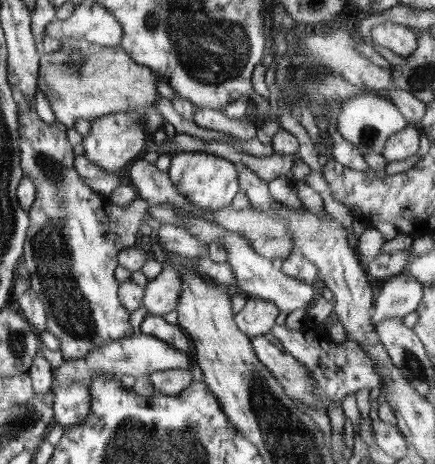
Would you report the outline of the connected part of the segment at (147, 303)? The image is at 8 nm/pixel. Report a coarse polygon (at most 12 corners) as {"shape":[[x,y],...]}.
{"shape":[[164,264],[147,283],[141,306],[147,315],[176,309],[181,273]]}

